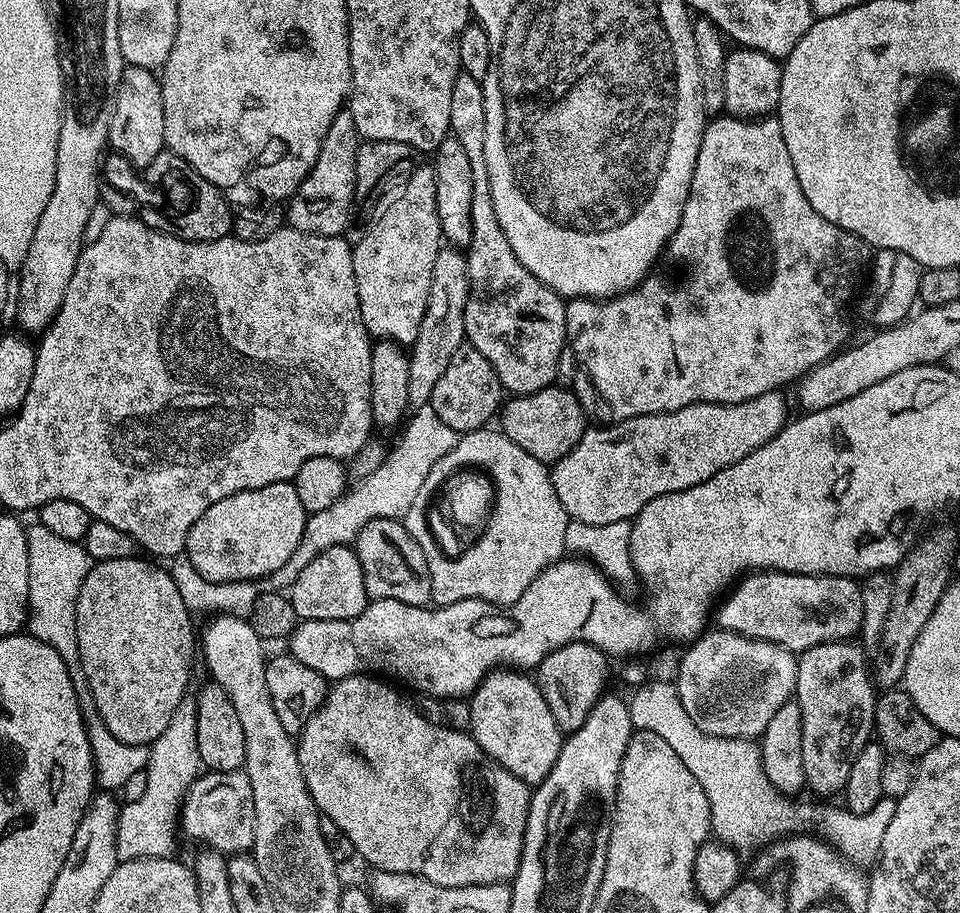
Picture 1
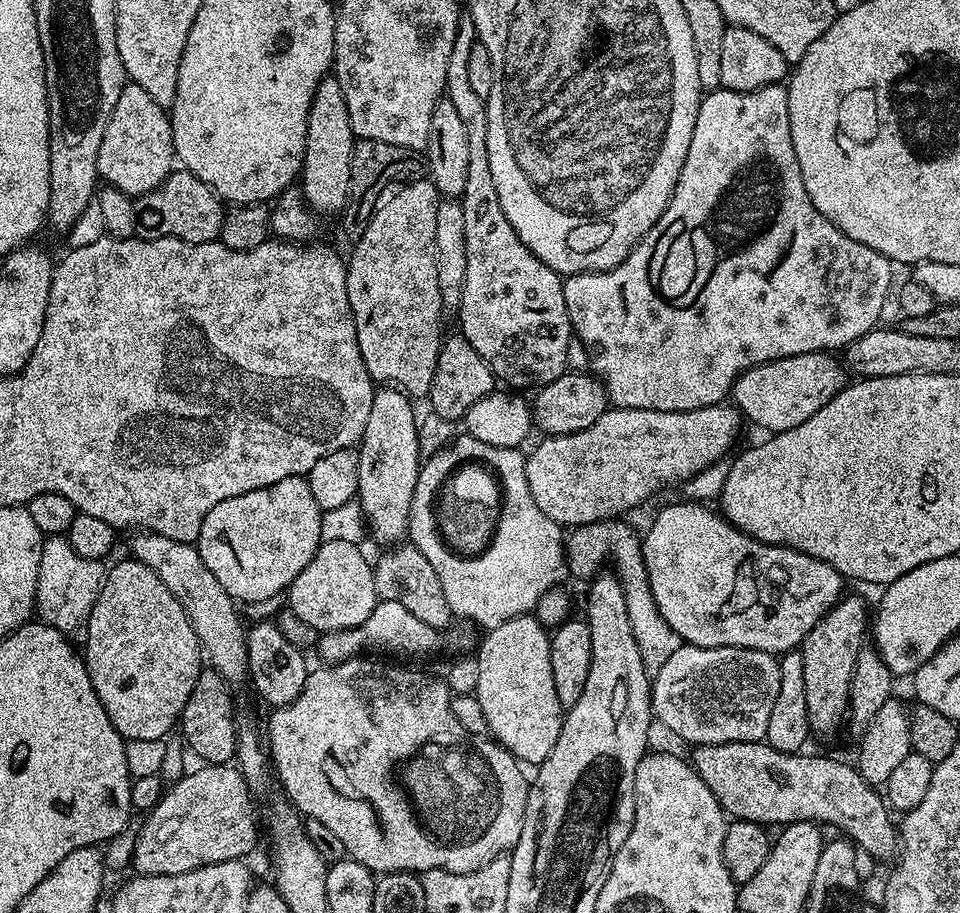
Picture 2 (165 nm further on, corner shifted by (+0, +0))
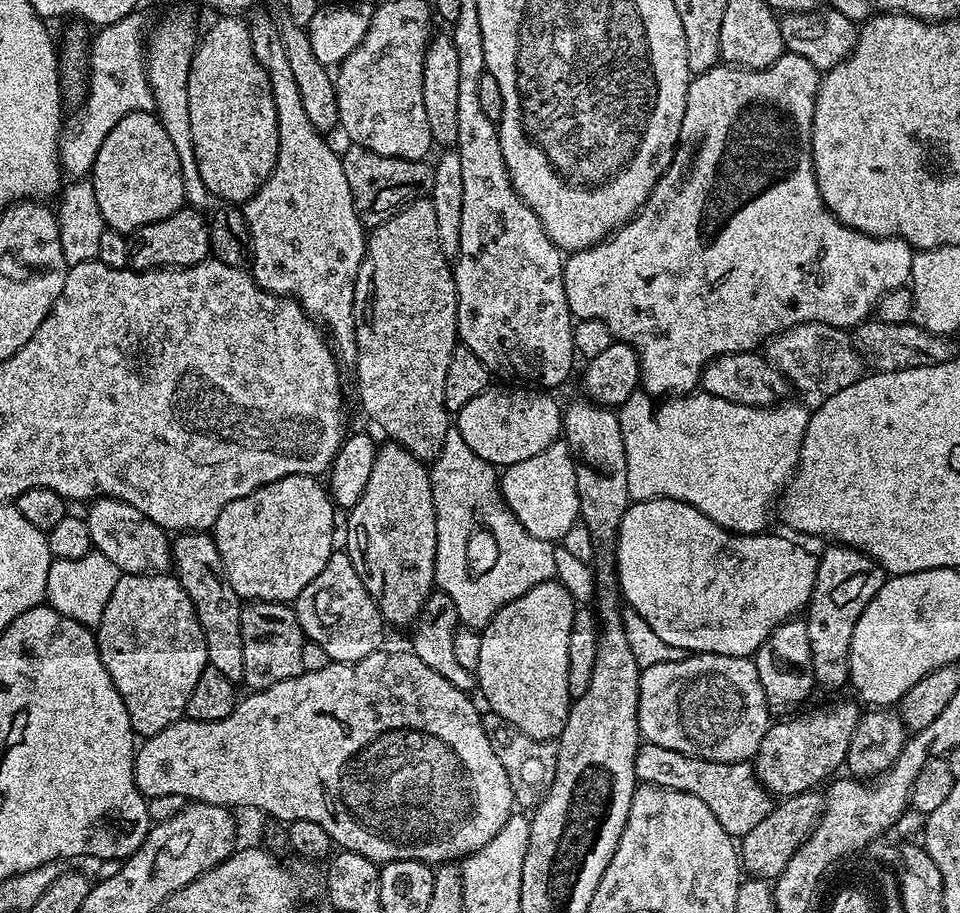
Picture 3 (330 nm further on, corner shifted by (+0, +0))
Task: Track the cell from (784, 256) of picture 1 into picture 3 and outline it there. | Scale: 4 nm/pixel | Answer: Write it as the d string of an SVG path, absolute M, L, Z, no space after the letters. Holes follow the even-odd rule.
M785 54L778 58L769 68L737 68L735 66L717 66L693 75L691 77L688 93L686 94L686 114L682 114L682 130L676 143L676 153L672 155L672 161L668 169L658 178L658 182L652 187L652 192L646 198L646 202L640 207L632 219L626 221L621 228L617 228L607 240L600 244L595 244L589 248L583 248L580 252L571 253L564 262L564 285L566 286L566 302L570 306L573 317L576 320L585 320L586 318L598 318L598 322L606 322L610 326L613 337L621 344L628 344L638 354L640 359L640 388L647 392L653 398L671 398L673 396L687 396L689 392L697 391L700 375L704 372L704 367L714 358L722 354L731 352L751 352L759 349L761 345L777 336L780 332L785 332L788 328L793 328L799 324L809 324L818 322L819 324L829 324L835 328L852 330L873 315L876 304L886 294L895 288L903 288L909 283L912 274L912 258L914 250L905 240L897 240L894 236L867 236L864 232L859 232L853 228L847 228L837 220L834 213L824 206L824 199L818 190L816 181L816 171L812 165L812 127L814 126L814 106L816 105L816 95L820 89L821 72L806 58Z

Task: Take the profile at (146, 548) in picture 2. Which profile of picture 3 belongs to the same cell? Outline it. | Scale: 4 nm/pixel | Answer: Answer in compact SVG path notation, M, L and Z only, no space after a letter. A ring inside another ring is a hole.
M109 496L91 501L87 508L86 519L93 549L106 554L106 558L110 558L110 562L114 562L121 573L129 576L154 576L167 573L173 567L169 533L150 522L142 510L134 510L134 506Z

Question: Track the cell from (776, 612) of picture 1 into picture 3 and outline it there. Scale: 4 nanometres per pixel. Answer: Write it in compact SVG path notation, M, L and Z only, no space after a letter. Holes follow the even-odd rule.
M658 498L657 500L637 500L629 503L626 514L620 523L620 533L616 536L616 580L620 584L620 595L623 603L628 604L633 613L648 623L663 642L670 646L682 647L690 654L697 652L709 652L710 654L722 654L723 656L751 657L770 638L770 634L780 624L787 620L799 617L807 609L808 599L812 597L812 591L816 585L816 566L818 563L815 555L811 556L800 544L787 540L784 536L768 536L767 531L758 532L755 535L727 532L718 522L706 518L694 506L690 506L681 500L670 498Z

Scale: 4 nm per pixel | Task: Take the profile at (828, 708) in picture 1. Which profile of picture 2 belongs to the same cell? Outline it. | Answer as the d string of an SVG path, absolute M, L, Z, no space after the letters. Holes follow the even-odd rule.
M845 595L805 634L798 650L802 654L802 675L806 682L808 726L815 735L817 732L820 736L832 736L845 727L856 659L865 647L869 628L870 608L868 612L863 598Z

